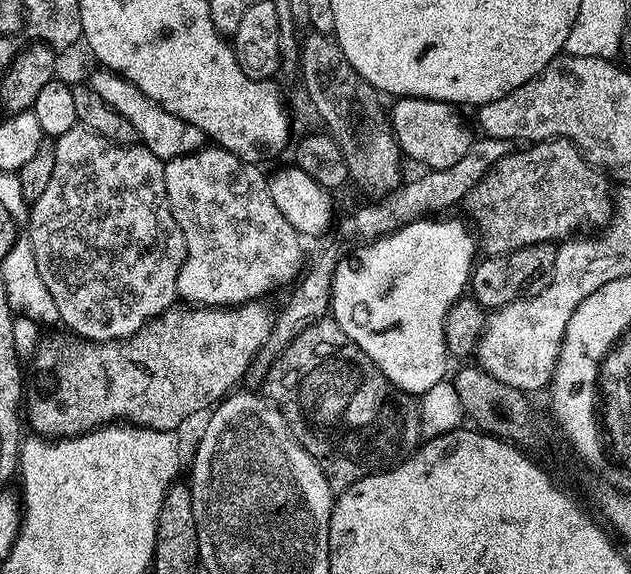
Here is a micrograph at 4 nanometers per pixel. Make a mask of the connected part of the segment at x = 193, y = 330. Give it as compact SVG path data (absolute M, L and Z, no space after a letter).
M252 301L234 307L176 305L155 319L150 319L136 335L127 339L94 343L92 339L66 337L40 346L34 356L33 367L41 367L41 363L47 359L47 348L53 351L53 357L71 355L69 365L75 365L77 369L69 369L69 373L79 373L81 379L81 409L63 405L65 413L29 411L29 425L37 425L37 429L41 429L41 437L46 437L51 431L81 435L81 429L94 431L97 427L106 427L116 421L158 431L178 432L186 419L193 418L198 411L206 412L214 408L242 384L239 382L243 375L245 379L250 372L251 364L259 356L259 350L266 345L275 325L276 316L265 304L263 301Z

